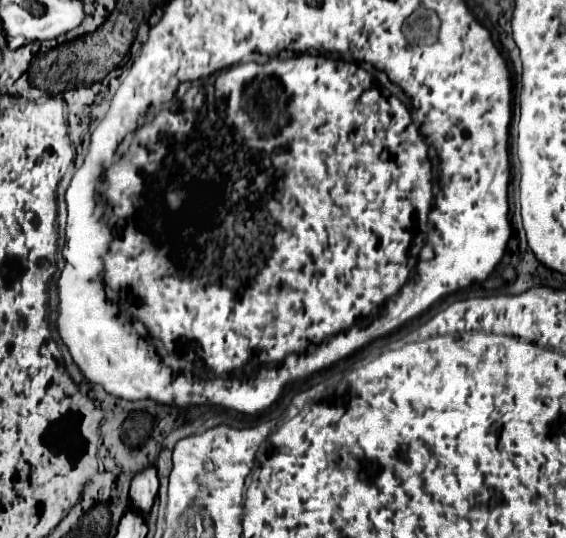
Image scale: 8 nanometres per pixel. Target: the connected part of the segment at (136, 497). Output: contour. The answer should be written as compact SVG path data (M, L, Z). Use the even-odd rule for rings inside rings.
M150 467L134 477L130 487L130 505L136 507L136 511L140 511L140 515L146 517L154 505L156 495L158 495L158 477L156 469Z

